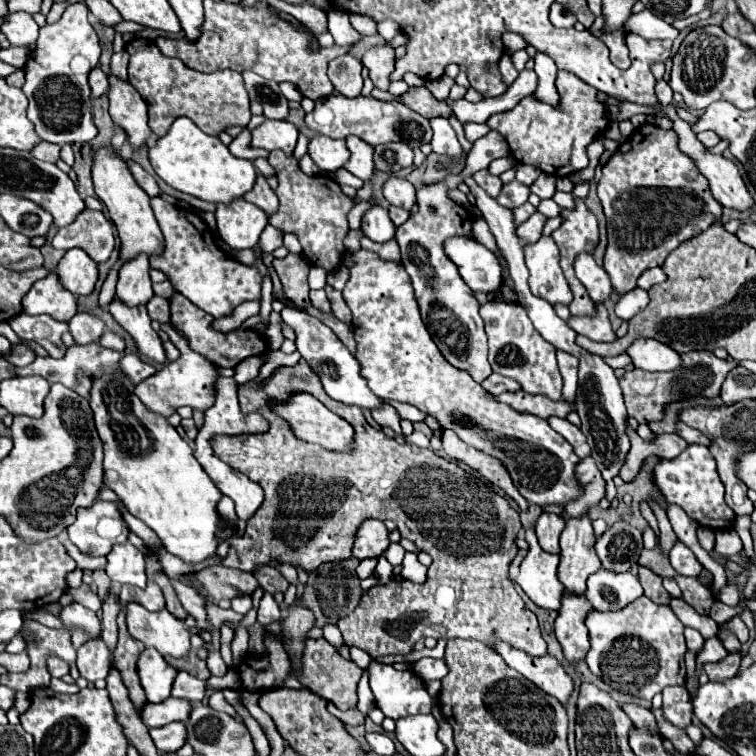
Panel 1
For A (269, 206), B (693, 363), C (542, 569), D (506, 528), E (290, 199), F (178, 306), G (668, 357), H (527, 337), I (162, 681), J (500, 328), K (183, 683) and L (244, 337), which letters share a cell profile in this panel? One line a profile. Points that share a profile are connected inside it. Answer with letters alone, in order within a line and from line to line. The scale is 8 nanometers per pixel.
A
B
C
D
E
F L
G
H J
I
K

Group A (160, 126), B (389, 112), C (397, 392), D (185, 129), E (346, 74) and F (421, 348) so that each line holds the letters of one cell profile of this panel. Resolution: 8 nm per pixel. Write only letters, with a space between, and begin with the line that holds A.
A
B
C F
D
E

